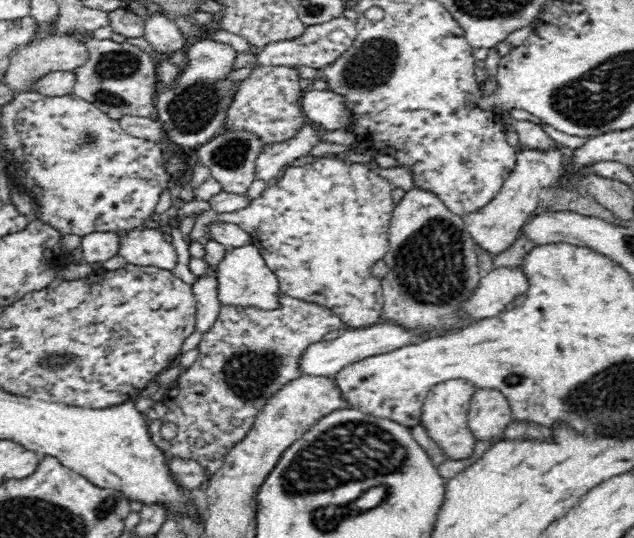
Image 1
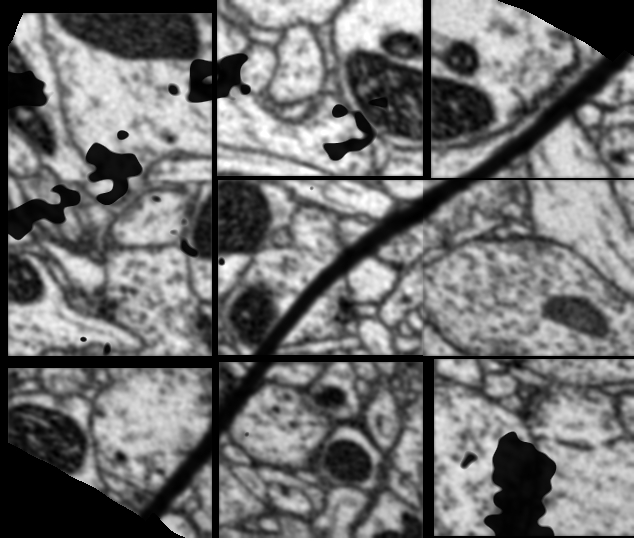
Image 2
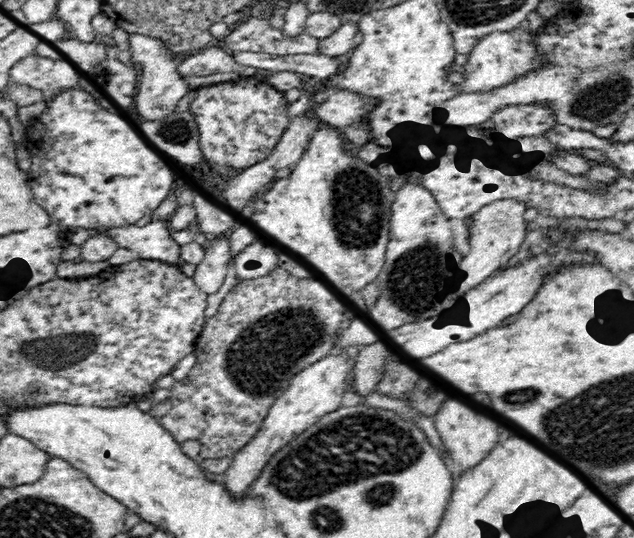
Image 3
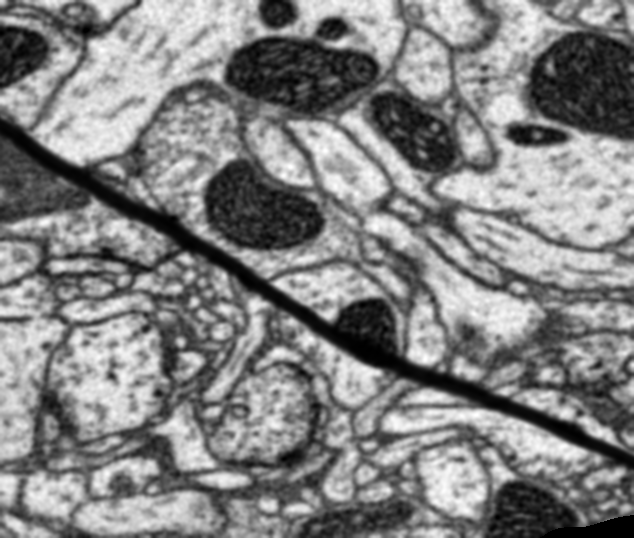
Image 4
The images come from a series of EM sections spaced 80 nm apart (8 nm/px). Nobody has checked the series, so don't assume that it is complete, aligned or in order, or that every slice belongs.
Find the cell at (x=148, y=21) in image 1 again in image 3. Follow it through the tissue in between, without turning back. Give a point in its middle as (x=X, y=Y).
(x=161, y=86)

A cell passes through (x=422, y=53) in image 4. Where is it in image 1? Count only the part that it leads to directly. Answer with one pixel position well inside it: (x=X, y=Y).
(x=446, y=410)

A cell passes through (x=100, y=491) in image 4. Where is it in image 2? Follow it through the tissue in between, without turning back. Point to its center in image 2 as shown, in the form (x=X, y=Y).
(x=391, y=531)

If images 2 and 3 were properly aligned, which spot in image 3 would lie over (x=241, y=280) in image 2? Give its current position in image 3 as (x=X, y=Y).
(x=382, y=229)

